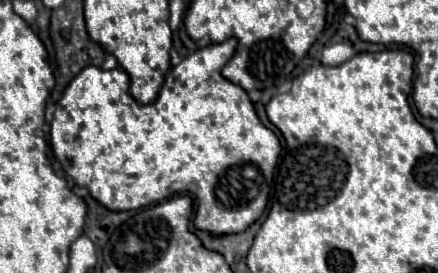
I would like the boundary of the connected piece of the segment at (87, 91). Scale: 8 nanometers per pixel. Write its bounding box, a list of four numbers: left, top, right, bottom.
[50,38,282,234]

